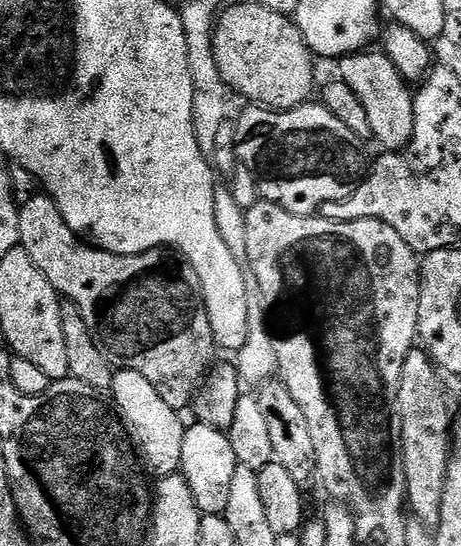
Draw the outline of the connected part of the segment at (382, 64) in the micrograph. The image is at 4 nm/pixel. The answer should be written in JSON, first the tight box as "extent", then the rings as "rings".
{"extent":[340,51,414,150],"rings":[[[374,51],[352,53],[341,58],[340,79],[348,87],[352,87],[360,103],[364,103],[364,111],[368,111],[371,134],[375,138],[378,136],[386,144],[387,150],[404,149],[414,140],[414,93],[385,52],[370,52]]]}

